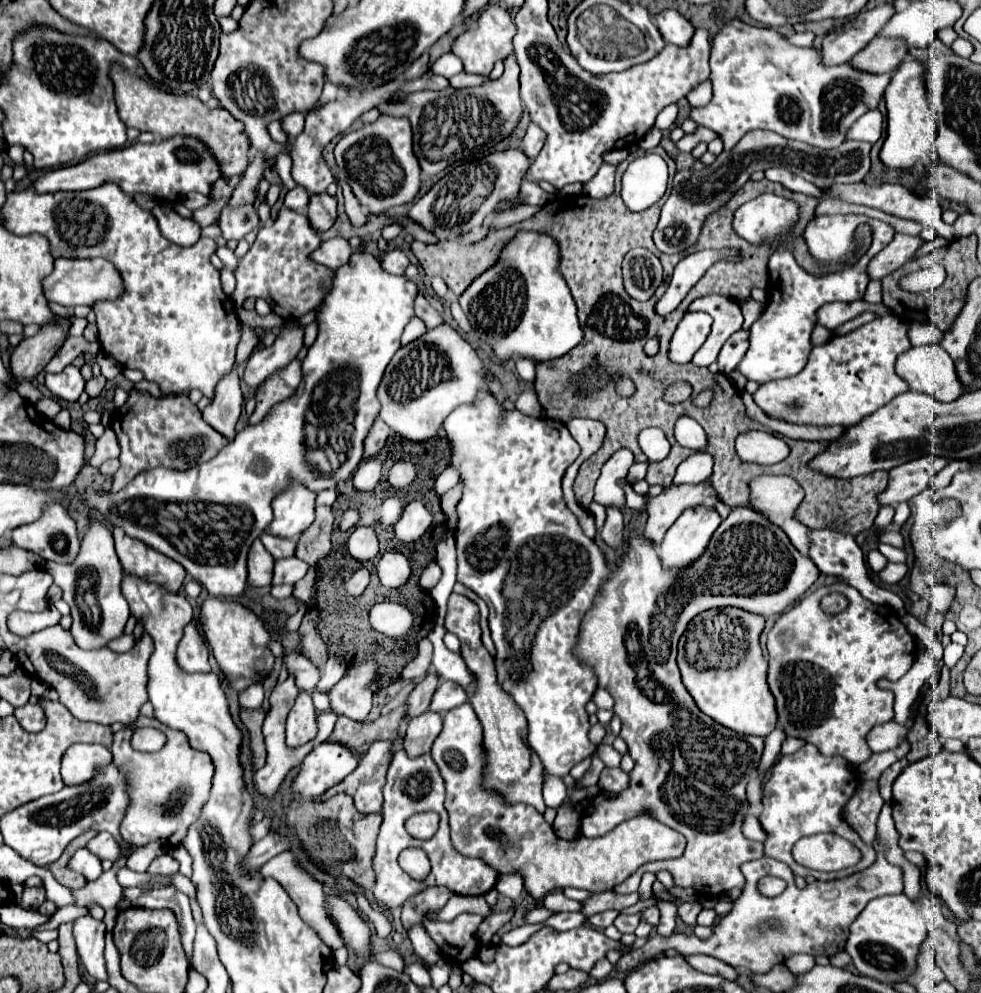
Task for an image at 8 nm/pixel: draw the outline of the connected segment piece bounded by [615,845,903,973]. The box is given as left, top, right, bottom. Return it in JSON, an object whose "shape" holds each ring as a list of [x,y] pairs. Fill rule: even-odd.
{"shape":[[[875,845],[876,861],[873,867],[855,873],[837,881],[813,881],[805,889],[795,887],[793,873],[785,863],[775,859],[755,859],[741,865],[741,873],[745,875],[745,887],[741,897],[733,903],[733,909],[721,917],[721,921],[713,927],[713,935],[709,939],[699,939],[695,935],[673,933],[671,937],[655,935],[645,947],[633,949],[617,961],[617,971],[627,973],[635,969],[639,963],[649,961],[651,957],[675,949],[683,957],[687,955],[711,955],[721,959],[731,967],[743,967],[749,973],[765,973],[771,971],[777,963],[785,963],[791,955],[807,953],[807,955],[825,955],[833,957],[845,949],[845,941],[849,937],[849,925],[861,913],[861,909],[875,897],[881,895],[897,895],[903,893],[903,869],[887,861],[884,849]],[[765,875],[781,877],[787,883],[787,889],[779,897],[763,897],[757,891],[757,881]]]}

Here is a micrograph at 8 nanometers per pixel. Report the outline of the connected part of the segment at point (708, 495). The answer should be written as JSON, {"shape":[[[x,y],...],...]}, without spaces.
{"shape":[[[703,481],[699,485],[665,487],[663,495],[649,497],[649,503],[647,503],[649,519],[645,527],[645,539],[649,539],[655,547],[659,547],[667,529],[675,523],[675,519],[687,507],[695,507],[695,505],[713,507],[717,501],[719,497],[715,489],[709,485],[709,481]]]}

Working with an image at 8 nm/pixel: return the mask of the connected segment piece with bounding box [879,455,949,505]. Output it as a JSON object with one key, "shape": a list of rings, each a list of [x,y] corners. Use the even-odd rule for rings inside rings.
{"shape":[[[921,457],[909,463],[903,463],[889,471],[889,485],[879,495],[881,505],[897,505],[901,501],[909,501],[927,489],[935,473],[939,473],[949,461],[945,457]]]}

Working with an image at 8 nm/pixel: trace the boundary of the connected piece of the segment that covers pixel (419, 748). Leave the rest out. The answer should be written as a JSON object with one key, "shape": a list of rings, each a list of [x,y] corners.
{"shape":[[[425,711],[423,715],[415,717],[411,725],[407,727],[403,747],[409,757],[417,757],[431,751],[433,741],[439,737],[439,731],[443,727],[443,717],[433,711]]]}

